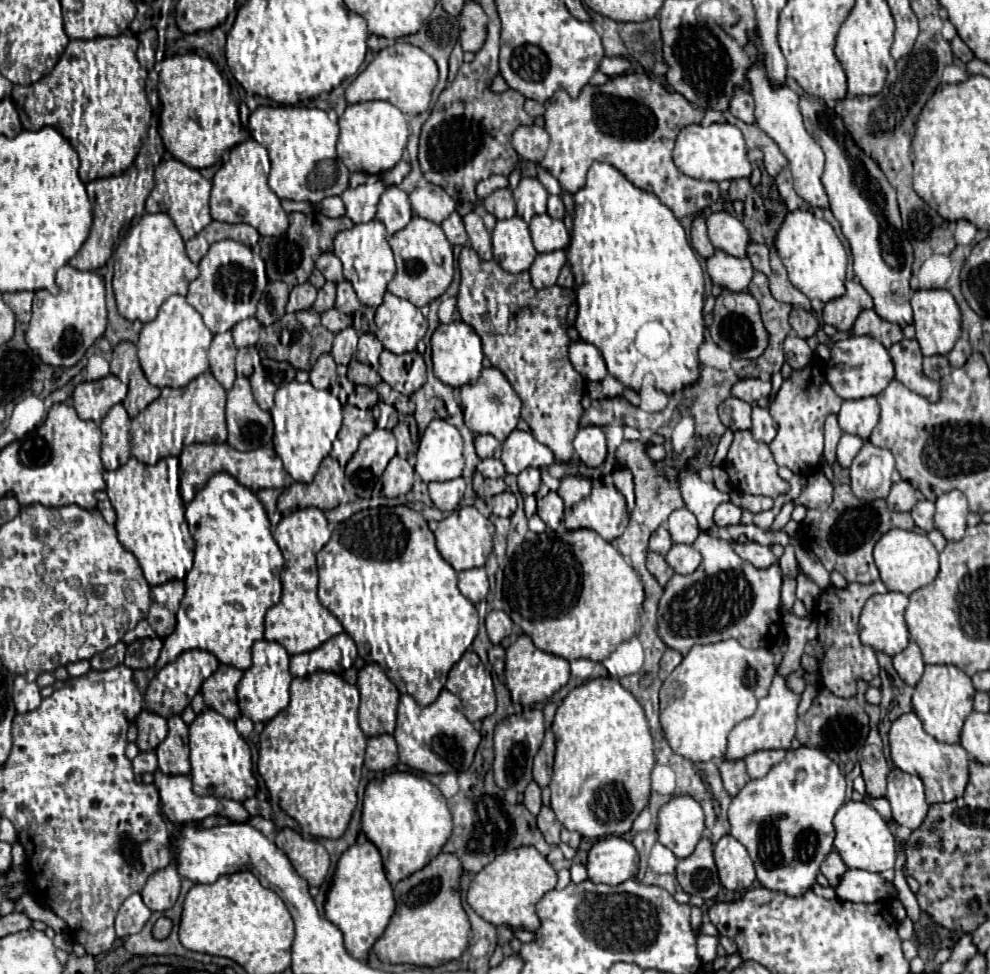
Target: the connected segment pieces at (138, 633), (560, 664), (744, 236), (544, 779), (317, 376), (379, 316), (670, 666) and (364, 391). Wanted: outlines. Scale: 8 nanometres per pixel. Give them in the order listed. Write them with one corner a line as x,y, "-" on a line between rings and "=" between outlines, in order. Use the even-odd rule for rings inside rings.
140,620
140,624
138,624
132,632
126,632
122,640
124,640
126,644
130,644
130,642
134,642
134,640
138,640
138,638
146,638
146,636
152,636
152,638
154,638
156,634
154,634
152,626
148,624
148,620
=
522,634
518,640
506,650
506,686
510,690
513,702
520,702
526,706
546,702
554,692
558,692
570,678
570,664
566,658
548,654
538,650
530,636
=
714,212
706,220
708,224
708,236
714,248
720,248
736,258
746,258
746,248
750,242
748,230
744,224
728,214
728,212
=
550,728
546,730
542,748
538,750
538,754
534,756
534,782
544,788
550,784
550,776
552,776
552,764
554,764
554,734
550,732
=
322,354
314,368
310,370
310,382
314,388
330,388
330,382
336,378
336,362
330,354
=
390,292
384,294
384,302
376,310
375,323
378,326
376,338
394,354
416,350
416,344
428,330
428,322
422,312
408,300
=
668,648
666,652
664,652
664,656
662,656
662,660
660,660
660,668
664,670
664,672
672,672
678,664
680,664
680,660
682,660
682,656
680,656
680,652
676,652
676,650
672,650
672,648
=
356,386
356,402
358,402
356,406
360,406
362,410
368,410
378,402
378,394
372,388

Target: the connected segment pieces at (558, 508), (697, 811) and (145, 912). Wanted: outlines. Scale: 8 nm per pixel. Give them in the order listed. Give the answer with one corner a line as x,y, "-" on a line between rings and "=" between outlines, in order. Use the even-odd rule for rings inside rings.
548,492
542,500
538,500
538,516
552,528
558,530
564,518
564,502
558,492
=
676,796
660,808
658,824
658,840
682,860
702,838
704,812
692,796
=
140,894
128,896
122,902
122,906
118,910
118,916
116,916
116,934
118,934
118,938
124,938
124,936
140,932
150,916
152,916
152,912
142,902

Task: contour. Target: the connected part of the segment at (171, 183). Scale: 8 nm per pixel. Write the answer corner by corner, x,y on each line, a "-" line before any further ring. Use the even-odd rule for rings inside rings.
164,158
158,166
156,166
156,186
150,192
148,200
146,200
146,212
166,212
176,228
180,230
184,240
190,240
192,236
196,236
204,226
208,226
212,222
210,218
210,210
208,210
208,198
210,198
210,180
206,180
198,170
182,164
176,158

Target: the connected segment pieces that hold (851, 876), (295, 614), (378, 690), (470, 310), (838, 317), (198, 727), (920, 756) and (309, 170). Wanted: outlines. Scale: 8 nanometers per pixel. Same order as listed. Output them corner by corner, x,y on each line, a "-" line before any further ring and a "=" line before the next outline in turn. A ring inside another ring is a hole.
848,870
844,874
844,880
836,886
836,894
840,900
848,902
880,902
896,896
894,882
890,878
884,878
878,872
866,872
866,870
=
304,508
284,516
274,528
274,540
278,542
284,554
284,570
282,570
282,598
276,606
266,612
266,640
278,642
286,648
288,654
302,654
318,648
332,636
340,634
344,628
340,620
320,604
316,588
316,552
330,540
331,531
326,516
320,508
=
366,664
356,682
360,694
358,718
366,736
392,734
396,728
398,688
388,680
378,664
=
468,244
460,252
460,274
462,274
462,280
460,280
460,292
458,292
458,312
460,312
462,320
478,332
478,336
482,338
484,354
490,358
492,366
496,366
504,372
504,376
508,378
508,382
512,384
516,394
520,396
522,420
530,426
532,436
536,440
540,440
542,444
546,444
554,452
556,460
572,462
574,460
572,440
578,432
580,418
584,414
584,408
580,404
582,394
584,394
584,378
572,368
572,364
568,360
570,338
566,334
566,314
568,314
570,304
576,300
574,290
568,290
562,286
550,286
550,288
538,290
532,286
528,272
508,274
500,268
500,264
496,260
490,260
490,262
480,260
478,254
-
488,286
494,288
494,292
500,296
500,302
508,304
510,312
514,312
514,320
510,320
510,328
506,334
498,334
498,332
494,332
494,328
490,328
488,310
484,304
484,296
482,296
=
846,280
846,292
840,298
826,302
822,310
822,320
840,332
848,332
858,314
866,308
872,308
870,294
862,288
858,280
=
204,708
190,724
190,762
194,792
200,796
224,796
236,802
244,802
256,794
256,778
252,774
248,744
236,732
234,722
212,708
=
914,712
902,714
890,728
890,756
892,762
910,774
918,774
926,786
928,804
952,802
960,798
968,784
970,758
960,744
942,744
924,732
920,718
=
301,105
260,106
250,114
248,130
268,150
272,162
268,186
278,198
320,202
328,196
340,196
348,188
348,178
338,178
336,166
338,123
324,110

